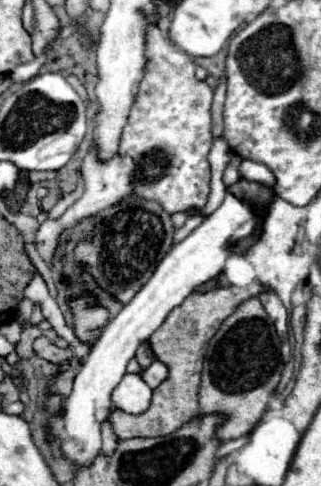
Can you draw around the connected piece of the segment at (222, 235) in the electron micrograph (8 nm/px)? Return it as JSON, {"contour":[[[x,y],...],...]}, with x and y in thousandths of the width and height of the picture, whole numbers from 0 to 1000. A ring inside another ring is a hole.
{"contour":[[[726,397],[701,401],[701,414],[664,434],[589,488],[545,500],[533,516],[508,529],[477,570],[421,603],[421,611],[352,652],[333,673],[321,673],[308,698],[296,702],[283,726],[246,755],[227,805],[196,825],[196,883],[202,899],[190,907],[190,936],[234,961],[290,957],[296,940],[315,928],[315,870],[352,850],[358,833],[346,821],[352,800],[389,772],[396,747],[421,735],[421,722],[452,706],[520,656],[520,648],[564,628],[620,586],[682,570],[701,553],[707,529],[726,521],[726,504],[751,492],[794,484],[807,451],[776,414],[732,405]]]}

